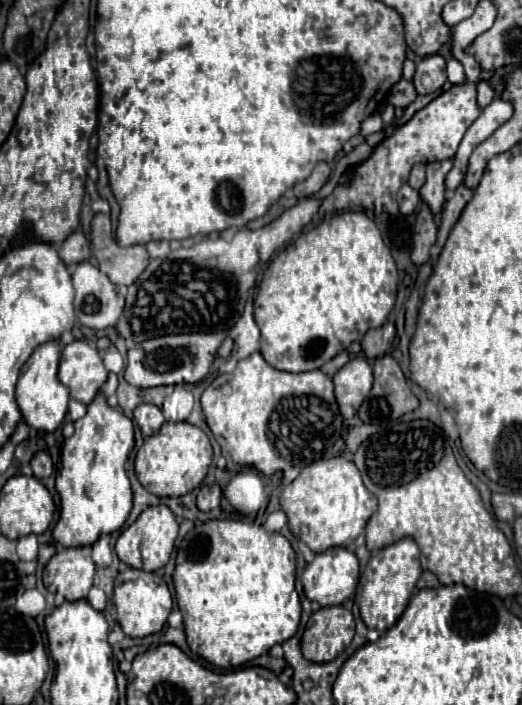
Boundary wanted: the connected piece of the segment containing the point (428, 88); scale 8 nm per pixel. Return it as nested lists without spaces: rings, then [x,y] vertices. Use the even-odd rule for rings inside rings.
[[[441,55],[423,57],[417,63],[413,83],[415,83],[415,89],[417,89],[419,95],[429,95],[429,93],[439,91],[445,81],[447,81],[447,75],[445,75],[445,59]]]

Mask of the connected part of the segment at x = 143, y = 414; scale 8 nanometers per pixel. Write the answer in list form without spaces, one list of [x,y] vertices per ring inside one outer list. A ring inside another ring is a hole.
[[[143,403],[135,409],[135,421],[137,421],[143,437],[157,433],[161,429],[161,425],[165,423],[161,409],[155,405],[147,405],[147,403]]]

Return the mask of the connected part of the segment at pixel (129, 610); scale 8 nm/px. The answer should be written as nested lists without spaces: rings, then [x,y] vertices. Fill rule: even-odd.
[[[127,569],[117,575],[115,579],[115,593],[113,603],[117,607],[117,621],[127,637],[147,637],[163,629],[171,607],[173,597],[169,593],[167,583],[157,575],[143,569]]]

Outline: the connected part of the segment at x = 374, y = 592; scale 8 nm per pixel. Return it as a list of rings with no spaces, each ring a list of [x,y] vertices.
[[[405,537],[393,545],[383,547],[381,551],[377,551],[371,557],[371,561],[363,573],[363,593],[361,593],[361,601],[359,601],[361,617],[369,629],[377,629],[383,633],[399,621],[399,617],[405,611],[409,597],[415,589],[415,583],[421,575],[419,557],[421,557],[421,551],[411,537]]]

